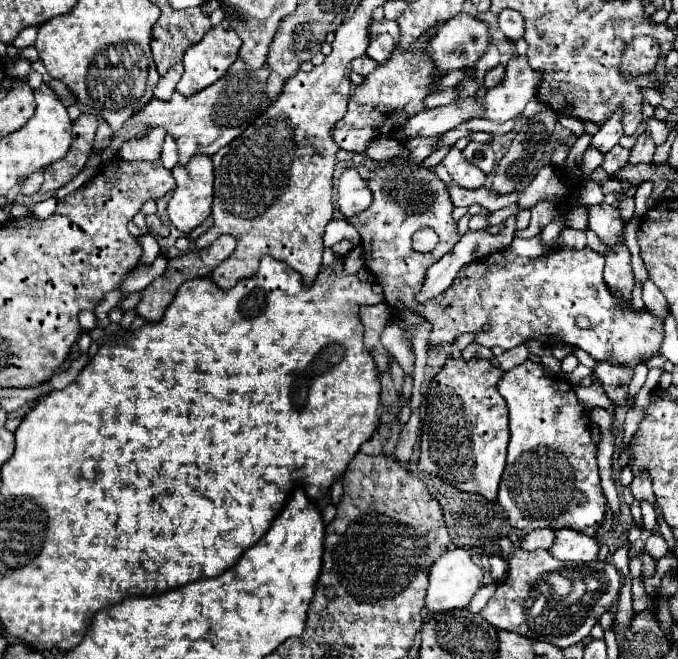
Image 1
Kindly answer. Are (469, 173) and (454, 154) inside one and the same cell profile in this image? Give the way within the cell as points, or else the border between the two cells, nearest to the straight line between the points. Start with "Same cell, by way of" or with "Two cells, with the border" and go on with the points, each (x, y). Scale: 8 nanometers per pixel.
Same cell, by way of (472, 169), (455, 168)

